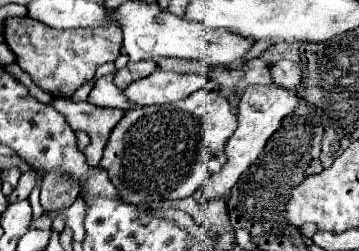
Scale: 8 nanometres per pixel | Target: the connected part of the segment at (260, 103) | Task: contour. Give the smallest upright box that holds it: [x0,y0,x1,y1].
[200,85,298,201]

